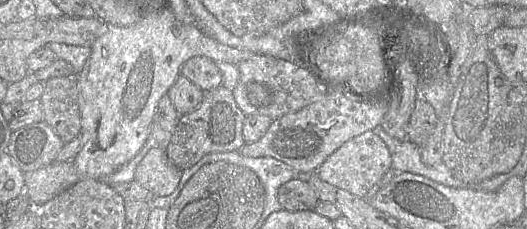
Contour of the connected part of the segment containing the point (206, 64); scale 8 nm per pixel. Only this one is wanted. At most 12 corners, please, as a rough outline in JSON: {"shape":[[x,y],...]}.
{"shape":[[197,55],[179,74],[202,91],[221,85],[216,63]]}

